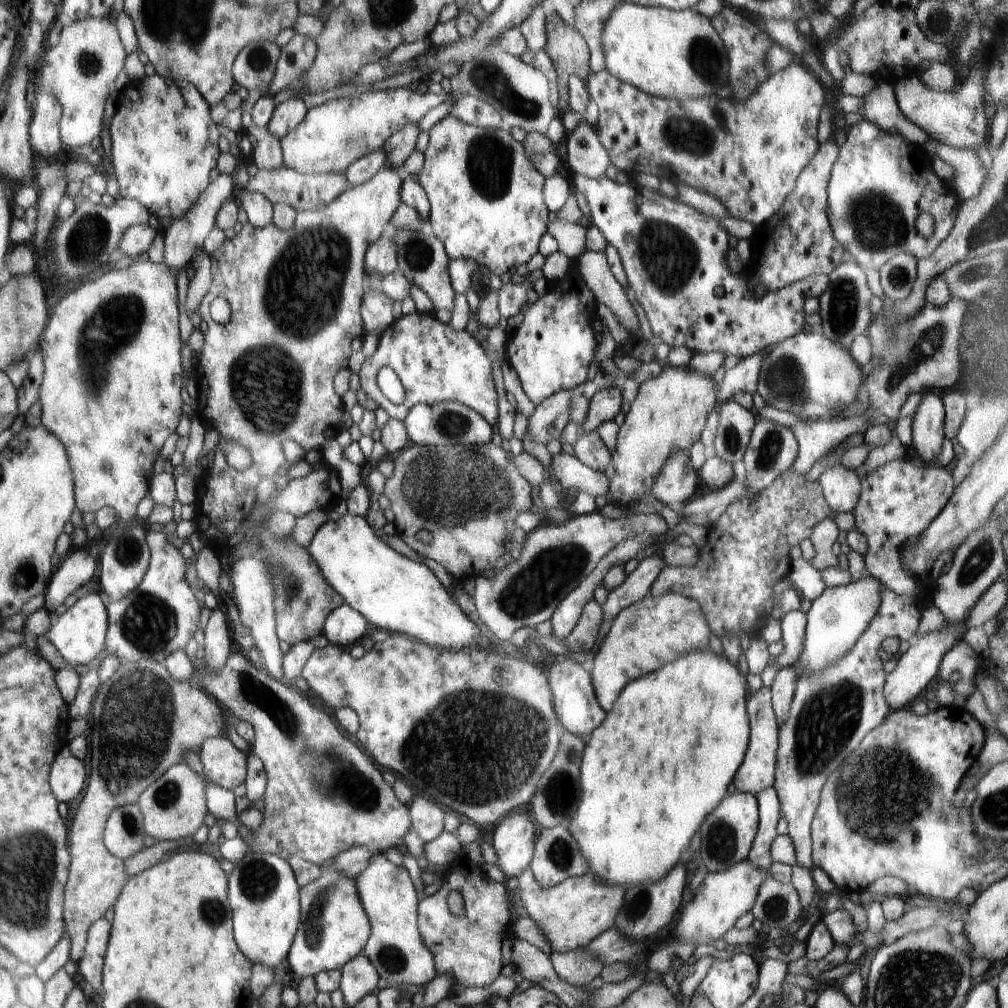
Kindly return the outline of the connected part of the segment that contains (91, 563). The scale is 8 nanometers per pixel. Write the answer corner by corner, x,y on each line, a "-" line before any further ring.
78,549
63,558
46,594
46,607
55,616
56,610
80,588
98,574
98,562
88,549

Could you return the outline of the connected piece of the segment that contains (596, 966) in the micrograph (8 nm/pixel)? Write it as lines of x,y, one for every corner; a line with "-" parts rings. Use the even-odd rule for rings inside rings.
585,948
559,955
549,955
557,975
570,986
582,987
600,976
603,964

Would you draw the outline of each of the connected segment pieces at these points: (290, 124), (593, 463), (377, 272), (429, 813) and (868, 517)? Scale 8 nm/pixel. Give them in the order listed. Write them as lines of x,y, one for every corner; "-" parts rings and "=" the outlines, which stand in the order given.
291,97
288,101
275,106
267,128
276,139
280,140
304,120
308,111
302,99
=
596,431
579,432
577,441
574,444
574,455
592,470
603,473
605,473
606,466
610,464
613,457
610,456
610,451
=
390,238
377,240
365,255
365,270
376,277
388,277
397,272
397,252
=
416,796
408,807
410,808
412,828
425,843
438,838
445,830
445,813
434,802
=
910,455
906,458
894,459
885,465
878,467
867,478
861,480
861,496
853,515
855,518
855,530
864,533
867,538
868,548
863,554
865,570
885,584
886,589
893,590
899,595
917,594
920,587
912,576
906,574
903,568
901,556
904,544
911,539
920,538
930,527
933,520
949,504
954,492
954,480
951,470
944,467
934,467
924,464
914,465
910,461

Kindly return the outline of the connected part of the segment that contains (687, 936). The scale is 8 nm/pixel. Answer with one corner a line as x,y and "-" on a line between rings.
749,860
735,864
724,872
707,872
693,900
682,912
676,926
676,940
680,943
692,943
697,947
701,944
714,945
724,932
728,932
736,924
738,918
753,910
760,894
761,884
768,876
768,871
764,873

